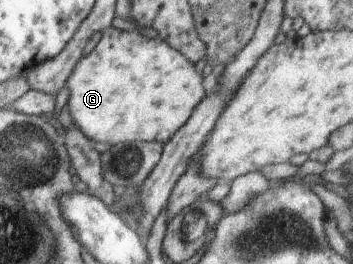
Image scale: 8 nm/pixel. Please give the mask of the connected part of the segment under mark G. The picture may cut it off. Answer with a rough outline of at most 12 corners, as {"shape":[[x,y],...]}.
{"shape":[[113,26],[65,85],[74,125],[165,144],[204,101],[160,37]]}

